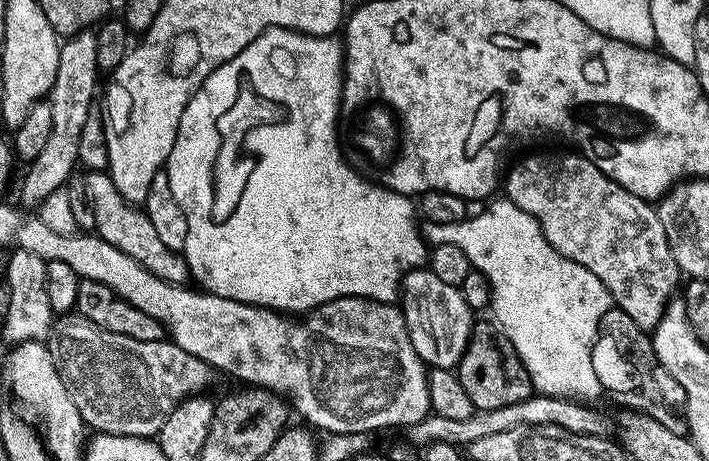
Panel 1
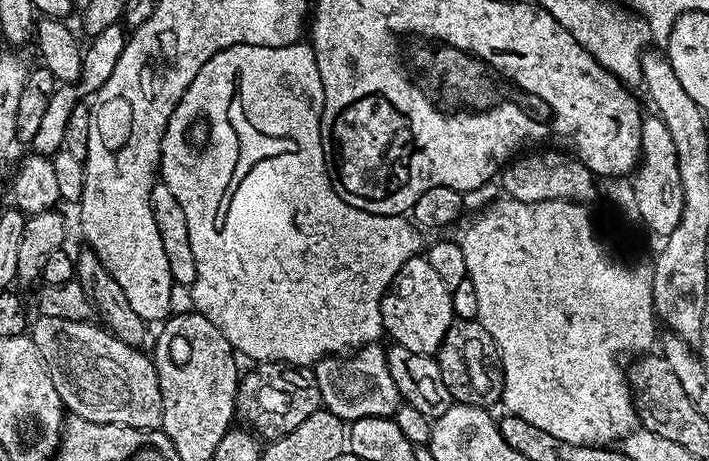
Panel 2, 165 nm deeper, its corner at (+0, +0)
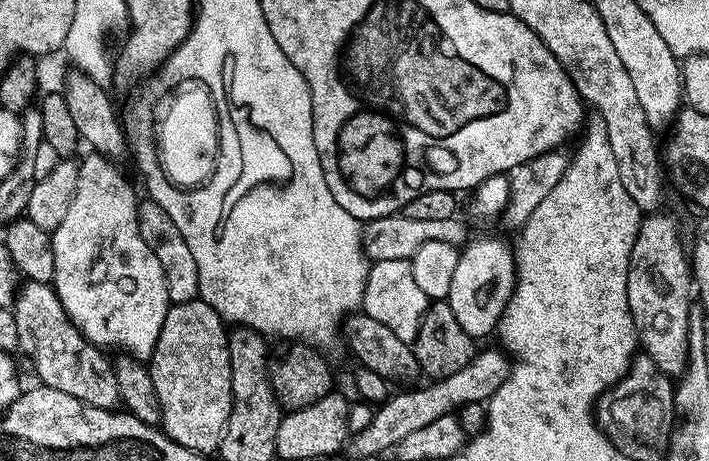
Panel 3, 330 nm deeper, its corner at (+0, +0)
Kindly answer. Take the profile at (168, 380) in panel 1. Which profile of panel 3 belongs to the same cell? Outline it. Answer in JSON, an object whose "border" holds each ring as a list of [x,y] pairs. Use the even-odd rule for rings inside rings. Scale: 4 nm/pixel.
{"border":[[[25,283],[14,297],[12,313],[14,322],[18,322],[19,351],[32,359],[40,384],[62,390],[62,394],[70,394],[95,408],[115,409],[121,403],[113,365],[69,320],[51,284]]]}

